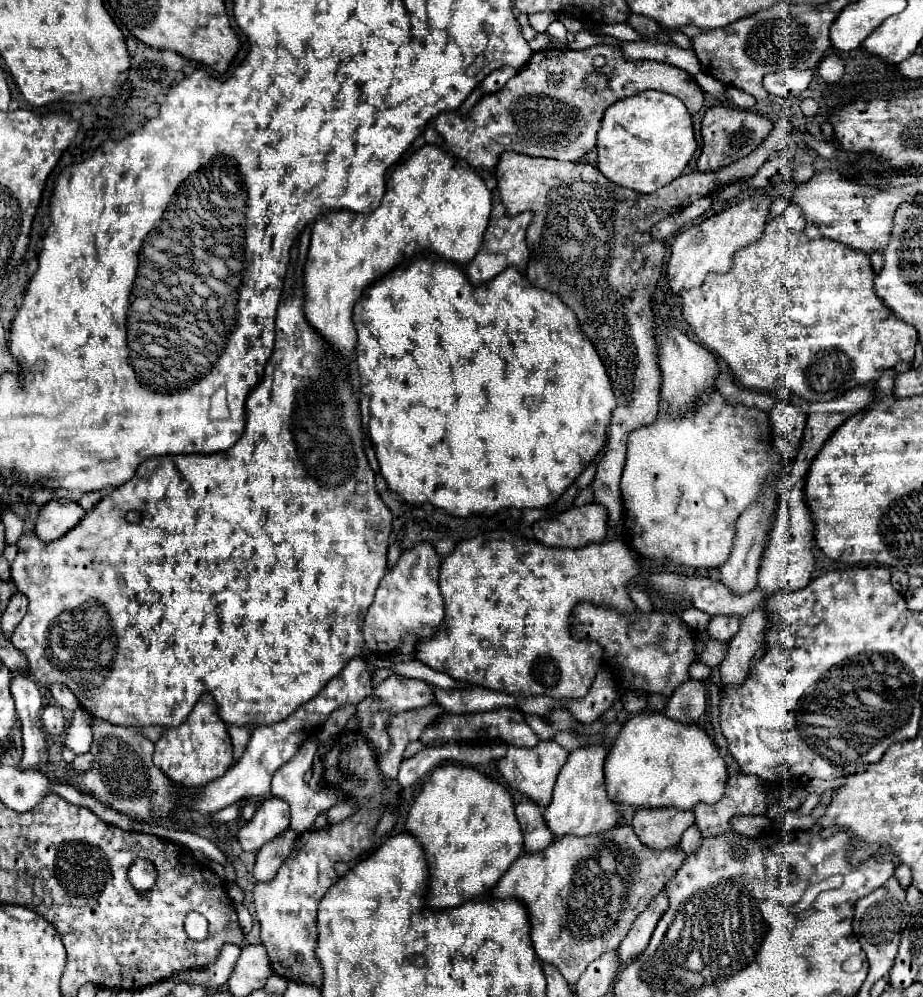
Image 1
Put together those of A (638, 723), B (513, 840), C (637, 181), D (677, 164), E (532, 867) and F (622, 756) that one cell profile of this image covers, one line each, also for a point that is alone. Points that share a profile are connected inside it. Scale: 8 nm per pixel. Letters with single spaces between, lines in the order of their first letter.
A F
B
C D
E

